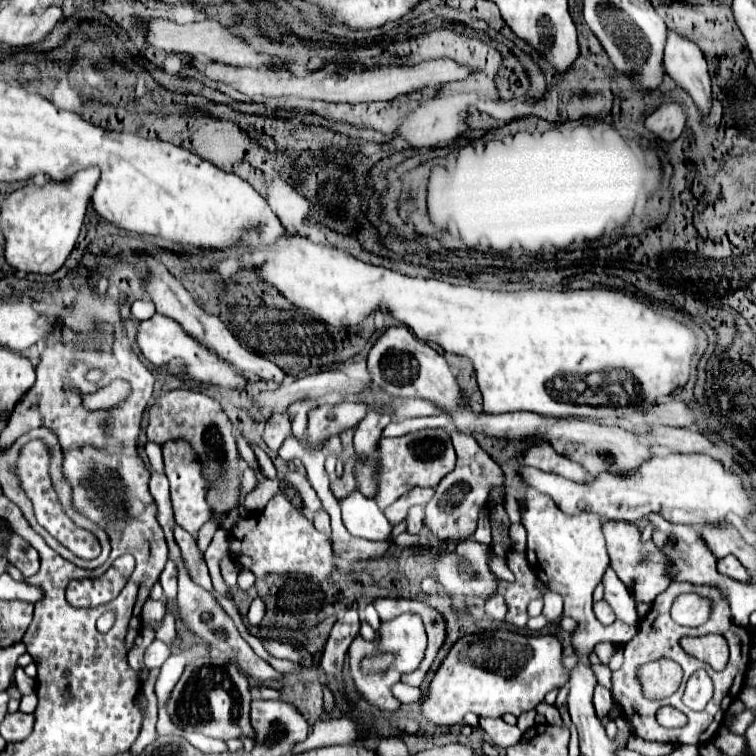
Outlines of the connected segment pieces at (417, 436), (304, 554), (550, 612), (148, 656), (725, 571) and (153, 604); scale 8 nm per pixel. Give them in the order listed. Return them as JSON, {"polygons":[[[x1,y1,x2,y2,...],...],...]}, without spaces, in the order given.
{"polygons":[[[423,429,415,433,407,433,393,439,383,439,379,443,377,459,381,463,379,471,379,495,377,503,381,509,391,505,397,497,407,493,413,487,435,487,447,473,455,467,455,449,451,445,451,437,445,429]],[[275,495,259,515,245,517,235,525,229,533,229,555,241,567,251,569,255,577,267,573,303,573,313,581,323,581,335,567,331,537,319,533,283,495]],[[539,581,539,587,545,589,545,597,543,597,543,601,545,601,543,615,545,615,545,619,547,619,549,623,553,623,553,621,557,621,557,619,561,617,561,613,563,613,563,601,561,601,561,597,559,597,557,593,549,591,541,581]],[[153,641,153,643,145,649,143,661,145,661,147,669,155,669,155,667,161,667,163,661,165,661,169,655,171,655,171,651,169,651,169,647,167,647,163,641]],[[729,555,729,557,723,557,717,561,717,571,725,577,731,577,731,579,737,579,737,581,745,581,749,577,747,569,739,563,737,557]],[[147,599,145,607,143,607,143,623,151,623,151,621,161,621,165,615,165,601,153,601]]]}

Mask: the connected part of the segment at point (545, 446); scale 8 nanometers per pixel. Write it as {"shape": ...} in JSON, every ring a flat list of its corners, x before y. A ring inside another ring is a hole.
{"shape":[[541,443,537,447,531,447,525,455,525,465,537,467,541,471,557,473,557,475,563,475,563,477,573,479,573,481,589,479,589,473,581,465,573,463,571,459,567,459,563,455,553,453,553,447,549,447,549,443]]}

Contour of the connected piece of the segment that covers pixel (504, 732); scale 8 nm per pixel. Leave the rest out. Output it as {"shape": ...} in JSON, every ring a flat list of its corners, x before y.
{"shape":[[479,719,481,727,501,749,507,749,517,743,517,725,507,725,503,719]]}

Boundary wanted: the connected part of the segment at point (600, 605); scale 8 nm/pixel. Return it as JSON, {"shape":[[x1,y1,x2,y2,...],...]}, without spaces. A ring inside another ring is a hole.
{"shape":[[597,601,597,603,593,605,593,611,595,611,595,617,597,617,603,625,611,625,611,623,615,621,615,613,613,613,613,609,609,607,609,603,605,603,605,601]]}

